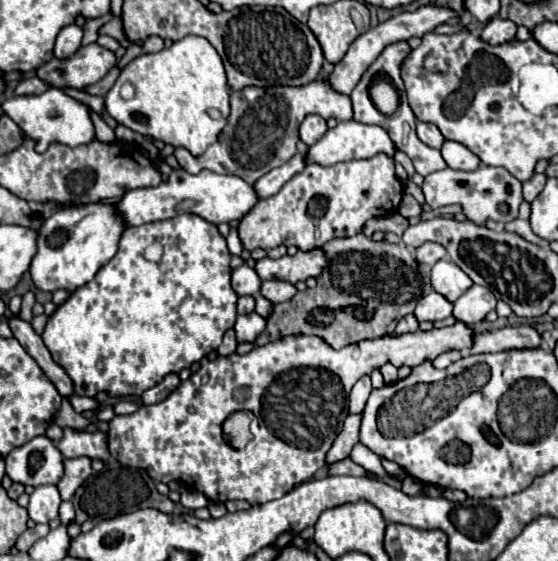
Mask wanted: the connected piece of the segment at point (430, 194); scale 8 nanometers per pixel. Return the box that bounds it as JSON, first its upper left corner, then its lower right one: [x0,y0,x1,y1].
[423,165,523,225]

